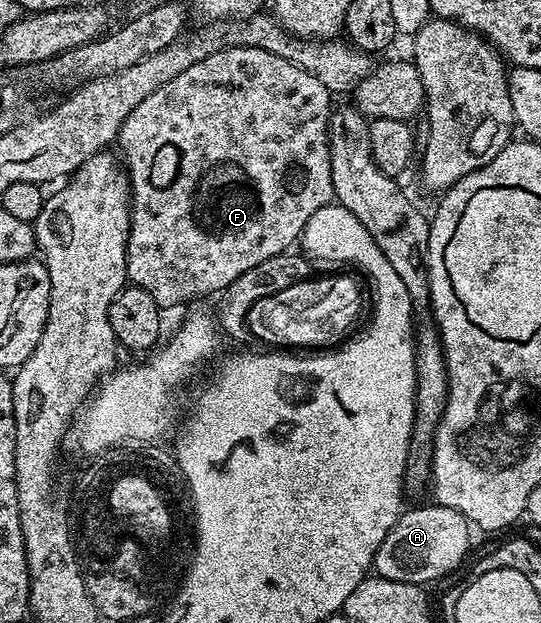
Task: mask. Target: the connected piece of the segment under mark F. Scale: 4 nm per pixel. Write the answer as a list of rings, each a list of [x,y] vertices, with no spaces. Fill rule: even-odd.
[[[225,48],[222,52],[203,58],[203,62],[195,62],[188,70],[183,70],[171,82],[159,86],[123,122],[117,131],[116,147],[121,147],[124,167],[129,177],[131,193],[131,211],[129,214],[129,237],[127,238],[127,270],[129,280],[136,287],[147,290],[151,298],[155,298],[158,308],[168,310],[185,304],[188,300],[197,300],[200,296],[220,294],[239,274],[259,266],[259,262],[267,262],[267,258],[275,258],[281,252],[289,252],[292,244],[296,245],[301,238],[302,230],[307,226],[311,214],[324,204],[334,199],[331,182],[331,154],[329,153],[329,108],[331,93],[315,78],[315,74],[307,74],[305,68],[287,62],[287,58],[279,58],[279,54],[271,54],[258,48]]]

